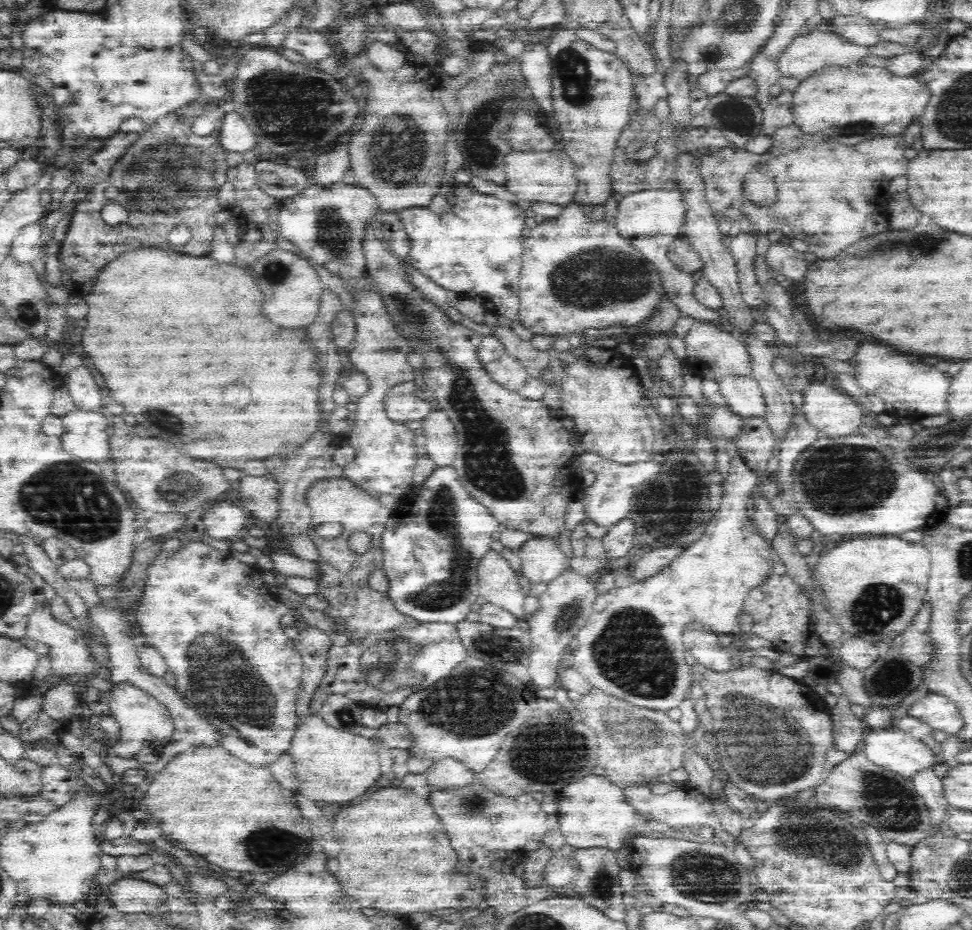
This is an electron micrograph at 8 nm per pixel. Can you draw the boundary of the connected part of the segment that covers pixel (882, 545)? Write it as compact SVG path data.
M878 536L878 538L858 538L840 542L826 554L818 554L814 558L814 570L818 576L818 582L824 590L824 596L828 600L828 614L840 624L840 628L846 634L844 644L840 646L840 658L844 666L850 666L852 670L866 672L876 664L880 658L880 652L876 648L876 642L888 642L900 638L904 630L912 624L914 616L924 604L926 588L930 584L930 552L920 542L906 542L896 536Z

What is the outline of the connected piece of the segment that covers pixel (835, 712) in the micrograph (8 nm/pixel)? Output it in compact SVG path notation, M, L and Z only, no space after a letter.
M840 696L838 704L830 708L832 720L834 720L834 740L836 748L844 750L846 754L852 754L860 748L864 738L864 724L862 718L856 718L852 714L852 702L848 696Z

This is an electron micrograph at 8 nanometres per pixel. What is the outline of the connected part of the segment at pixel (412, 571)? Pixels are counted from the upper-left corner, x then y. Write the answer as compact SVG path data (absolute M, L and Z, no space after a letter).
M454 466L434 470L422 486L408 492L408 500L398 506L398 512L394 512L382 534L382 572L388 580L384 598L394 610L416 622L442 622L456 626L466 620L468 612L472 612L472 604L478 604L478 564L490 554L494 532L502 532L498 520L466 490L466 486L462 486Z

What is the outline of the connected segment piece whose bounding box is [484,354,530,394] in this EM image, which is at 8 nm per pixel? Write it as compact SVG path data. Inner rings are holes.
M504 354L502 358L498 358L496 362L490 362L484 366L486 374L496 382L500 384L504 390L508 390L510 394L520 394L524 390L524 386L528 384L528 376L526 376L526 370L524 366L510 358L508 354Z

